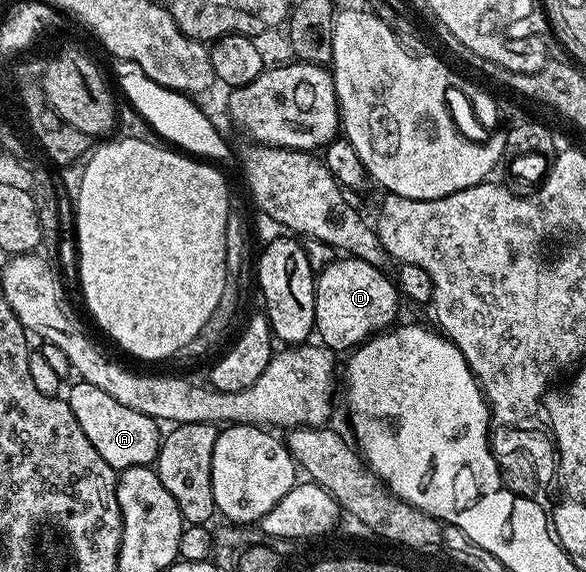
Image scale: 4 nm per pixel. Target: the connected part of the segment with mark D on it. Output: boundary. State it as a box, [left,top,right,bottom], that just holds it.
[314,255,398,351]

